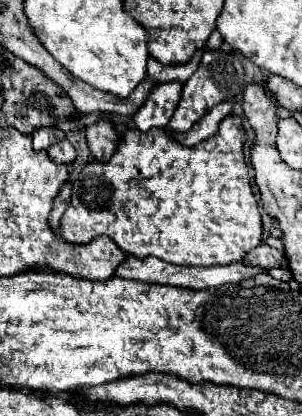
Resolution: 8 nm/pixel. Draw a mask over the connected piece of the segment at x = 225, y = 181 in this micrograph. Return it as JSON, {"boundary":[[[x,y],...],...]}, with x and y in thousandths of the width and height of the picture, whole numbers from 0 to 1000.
{"boundary":[[[788,276],[735,286],[722,320],[689,334],[702,344],[675,339],[656,353],[603,353],[543,310],[503,310],[477,325],[457,310],[417,315],[358,392],[311,387],[278,397],[258,435],[245,435],[232,493],[199,526],[205,575],[238,589],[272,589],[351,565],[417,613],[464,623],[510,613],[570,637],[695,642],[801,627],[821,603],[861,589],[868,570],[868,526],[808,382],[811,332],[815,315]]]}

